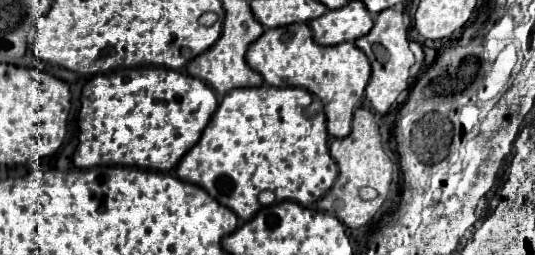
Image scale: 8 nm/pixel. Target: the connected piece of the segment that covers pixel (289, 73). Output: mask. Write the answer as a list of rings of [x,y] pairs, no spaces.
[[[294,24],[266,30],[248,48],[246,62],[252,70],[260,72],[270,86],[302,86],[318,96],[324,104],[326,128],[330,136],[344,138],[350,132],[352,114],[360,104],[370,78],[370,62],[354,42],[318,46],[310,36],[308,24]]]

